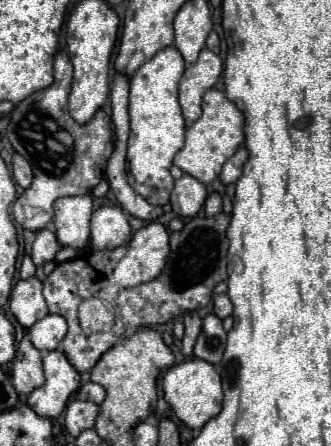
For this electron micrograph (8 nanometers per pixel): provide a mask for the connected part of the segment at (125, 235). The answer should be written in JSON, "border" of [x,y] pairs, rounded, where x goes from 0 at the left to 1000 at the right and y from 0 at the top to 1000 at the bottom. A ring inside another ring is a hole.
{"border":[[[302,464],[278,478],[278,563],[338,563],[393,540],[393,504],[363,464]]]}

